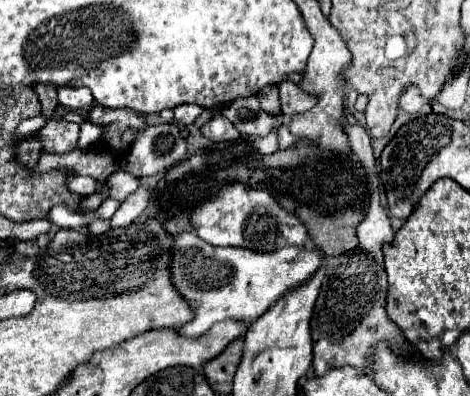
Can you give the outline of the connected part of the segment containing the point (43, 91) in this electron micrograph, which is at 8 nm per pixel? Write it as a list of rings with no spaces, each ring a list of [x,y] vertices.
[[[35,84],[35,92],[41,102],[41,114],[51,116],[53,110],[57,108],[57,88],[45,86],[45,84]]]

